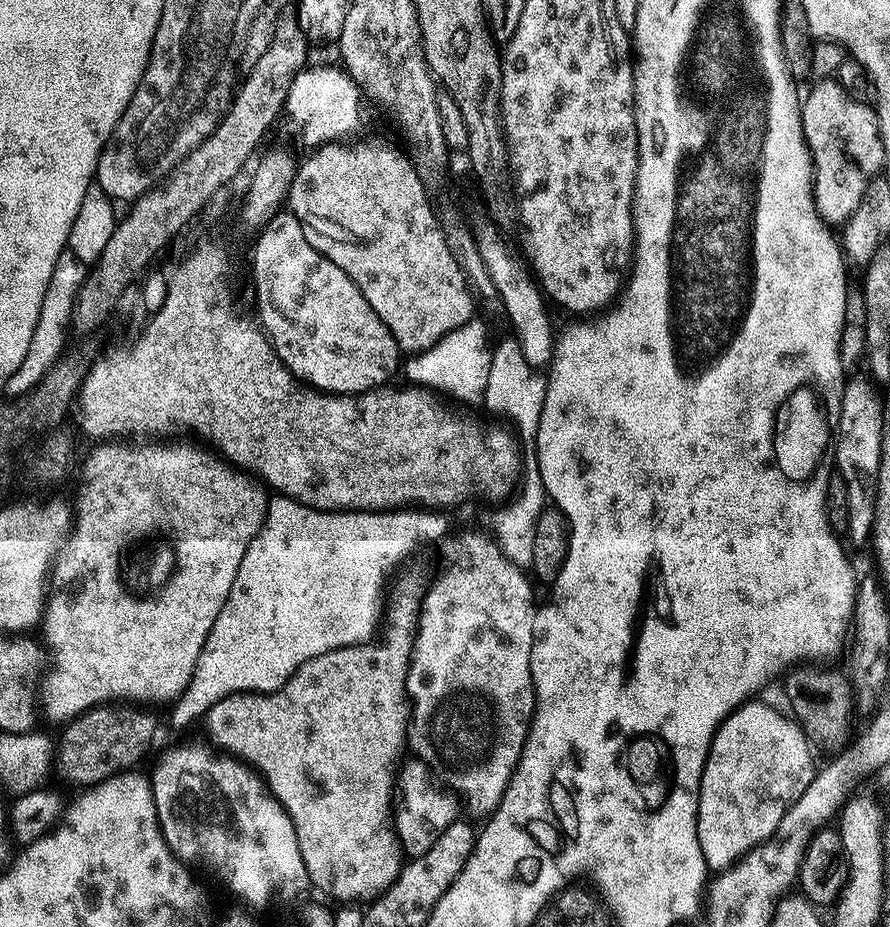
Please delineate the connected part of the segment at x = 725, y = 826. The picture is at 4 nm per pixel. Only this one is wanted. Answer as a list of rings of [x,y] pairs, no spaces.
[[[756,702],[741,704],[721,722],[704,762],[696,825],[698,846],[702,846],[704,863],[709,869],[727,870],[753,848],[773,839],[785,823],[788,807],[810,786],[818,771],[818,764],[812,761],[813,745],[795,719],[784,717],[768,704],[752,703]]]

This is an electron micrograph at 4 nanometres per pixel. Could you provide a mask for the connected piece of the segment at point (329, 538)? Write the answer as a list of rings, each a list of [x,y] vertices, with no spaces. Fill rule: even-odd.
[[[273,495],[268,502],[264,524],[246,546],[242,562],[238,562],[234,586],[230,586],[230,594],[218,618],[214,618],[214,626],[210,626],[190,682],[171,705],[173,726],[184,728],[194,723],[199,716],[200,719],[207,717],[216,703],[222,698],[233,696],[235,692],[279,692],[281,686],[310,658],[318,658],[335,648],[344,648],[344,620],[352,624],[354,638],[360,640],[360,636],[368,636],[366,628],[372,628],[372,596],[376,596],[376,580],[380,580],[380,572],[384,572],[390,564],[386,558],[382,558],[382,550],[374,538],[374,526],[376,522],[370,522],[370,518],[343,516],[341,512],[322,512],[319,508],[307,508],[289,496]],[[352,556],[368,556],[358,558],[364,560],[364,566],[358,568],[356,574],[366,574],[366,568],[370,574],[366,576],[370,580],[360,580],[360,576],[356,576],[354,614]]]

